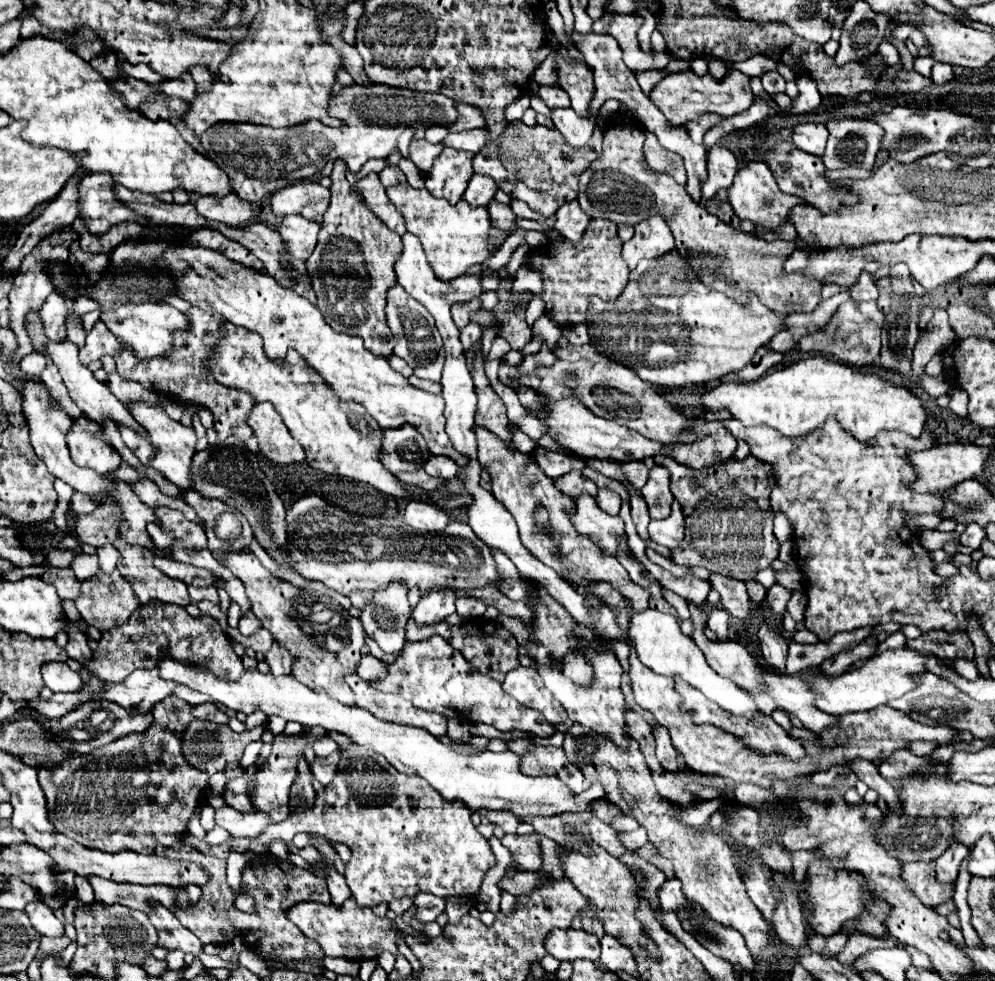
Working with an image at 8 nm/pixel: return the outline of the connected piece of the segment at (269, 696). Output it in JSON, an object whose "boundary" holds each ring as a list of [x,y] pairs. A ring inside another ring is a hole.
{"boundary":[[[164,656],[158,662],[160,678],[174,680],[184,684],[192,690],[208,694],[212,700],[220,702],[222,706],[234,712],[263,712],[268,718],[282,716],[284,720],[300,722],[302,726],[322,726],[328,732],[340,732],[352,738],[360,746],[370,746],[378,754],[382,754],[398,772],[402,774],[418,774],[422,776],[432,788],[436,788],[446,800],[460,800],[468,806],[474,814],[480,810],[510,810],[518,820],[534,818],[534,816],[554,816],[564,812],[594,812],[598,815],[596,801],[605,797],[605,791],[600,783],[593,784],[588,790],[580,794],[572,794],[568,786],[564,786],[558,778],[544,776],[534,778],[520,772],[520,756],[512,750],[506,752],[484,752],[478,756],[464,756],[456,754],[452,748],[436,740],[430,732],[412,726],[400,726],[386,720],[372,716],[364,708],[344,706],[338,700],[332,700],[328,694],[312,692],[304,688],[304,684],[296,682],[294,676],[270,676],[258,670],[248,670],[238,682],[220,680],[214,674],[200,672],[196,668],[188,668],[170,656]]]}

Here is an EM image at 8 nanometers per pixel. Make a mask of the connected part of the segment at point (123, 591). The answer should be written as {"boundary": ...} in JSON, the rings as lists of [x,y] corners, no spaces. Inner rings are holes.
{"boundary":[[[118,570],[112,574],[98,572],[96,576],[84,580],[82,594],[76,600],[76,608],[82,614],[84,622],[98,630],[122,626],[122,622],[126,622],[138,606],[140,602]],[[110,584],[116,586],[114,592],[108,590]]]}

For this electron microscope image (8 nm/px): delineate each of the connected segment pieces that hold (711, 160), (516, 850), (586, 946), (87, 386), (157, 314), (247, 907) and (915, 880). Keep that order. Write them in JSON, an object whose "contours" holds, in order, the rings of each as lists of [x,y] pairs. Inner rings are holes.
{"contours":[[[[714,146],[708,152],[708,180],[702,184],[702,202],[712,198],[718,190],[728,188],[738,170],[736,156],[722,146]]],[[[536,832],[534,834],[528,834],[528,836],[512,836],[512,834],[506,834],[502,838],[502,844],[514,856],[512,866],[518,866],[520,870],[540,870],[542,868],[540,836]]],[[[556,928],[546,938],[546,950],[558,960],[578,960],[586,958],[596,962],[600,958],[600,940],[594,934],[588,934],[586,930],[574,930],[574,928]]],[[[28,312],[26,324],[28,324],[28,336],[32,336],[32,344],[36,344],[36,352],[48,356],[58,366],[58,370],[62,374],[62,380],[64,380],[64,386],[68,388],[70,398],[78,404],[80,410],[84,410],[84,414],[88,418],[92,418],[100,426],[104,426],[104,420],[112,420],[116,424],[124,424],[126,428],[132,428],[140,438],[148,436],[148,432],[144,432],[144,428],[140,428],[140,424],[136,424],[136,420],[132,420],[132,414],[124,408],[124,404],[110,392],[108,384],[106,382],[98,382],[96,376],[92,374],[92,370],[88,370],[78,360],[78,346],[74,342],[70,342],[70,340],[62,340],[62,342],[50,340],[46,336],[46,332],[44,332],[44,322],[42,322],[40,312]]],[[[142,302],[142,304],[124,304],[118,310],[106,310],[102,312],[100,320],[116,334],[116,338],[124,344],[130,346],[134,350],[134,354],[142,360],[150,360],[150,358],[166,358],[170,356],[172,348],[174,348],[174,332],[182,330],[186,332],[190,328],[190,322],[186,320],[186,316],[182,312],[178,312],[176,308],[172,308],[170,304],[150,304],[150,302]]],[[[241,893],[234,903],[235,907],[244,912],[254,911],[254,899],[250,894]]],[[[910,862],[902,866],[902,874],[900,874],[908,888],[920,898],[920,902],[924,906],[938,906],[944,904],[948,900],[952,900],[954,896],[954,884],[940,884],[936,880],[936,872],[932,862]]]]}

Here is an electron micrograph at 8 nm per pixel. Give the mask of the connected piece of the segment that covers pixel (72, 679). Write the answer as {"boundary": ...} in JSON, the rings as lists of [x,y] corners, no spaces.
{"boundary":[[[64,662],[44,664],[42,678],[52,692],[78,692],[82,688],[82,676],[70,670]]]}

